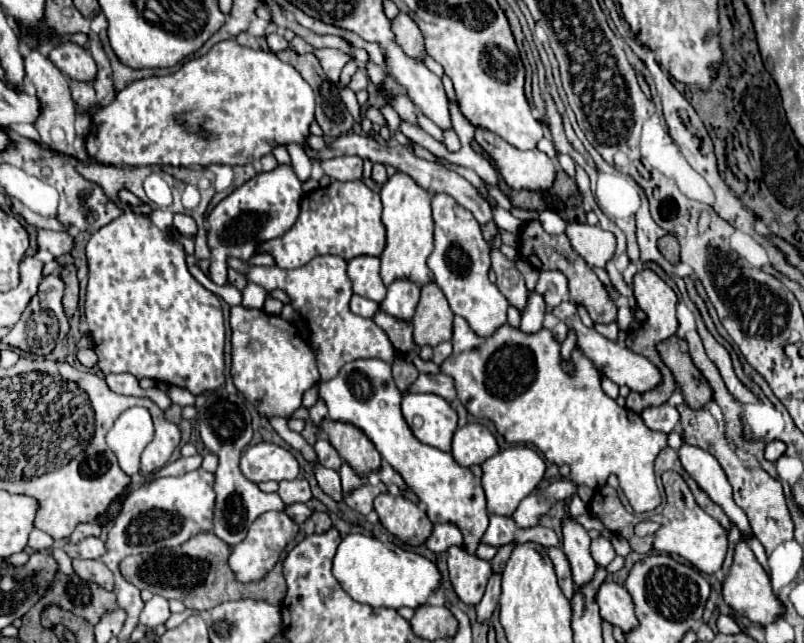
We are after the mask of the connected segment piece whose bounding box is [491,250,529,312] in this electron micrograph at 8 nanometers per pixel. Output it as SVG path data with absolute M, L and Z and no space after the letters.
M493 250L491 264L497 274L499 292L509 300L511 306L523 312L529 300L529 290L527 290L523 276L515 268L515 260L507 260L499 250Z

